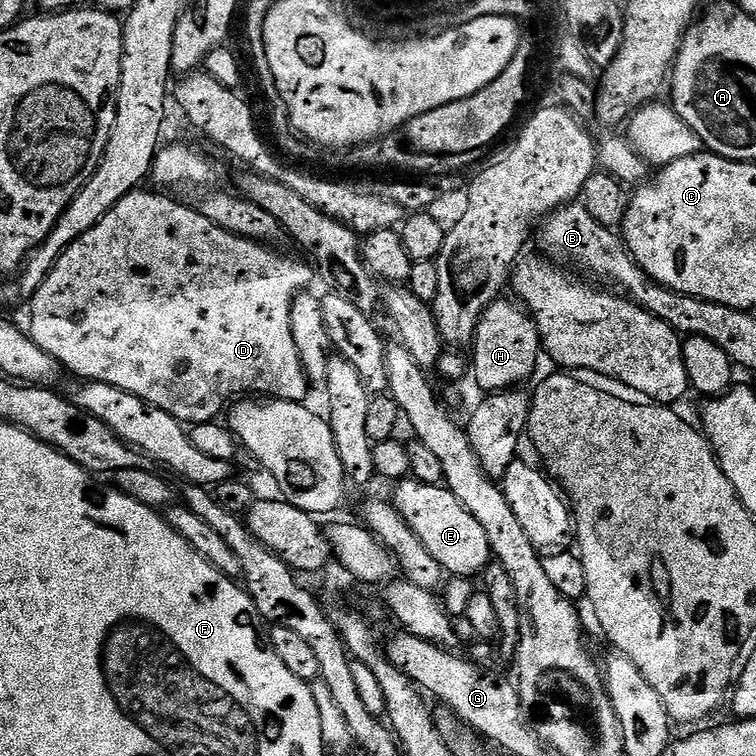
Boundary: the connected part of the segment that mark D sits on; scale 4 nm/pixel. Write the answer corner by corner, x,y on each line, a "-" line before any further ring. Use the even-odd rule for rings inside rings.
137,190
126,194
126,198
122,198
122,202
118,202
118,206
114,206
114,210
110,210
110,214
106,214
106,218
102,218
102,222
98,222
98,226
94,226
94,230
86,230
86,234
82,234
82,238
78,238
72,245
67,248
58,258
58,262
50,270
50,274
46,278
46,282
42,282
42,286
32,296
30,307
32,307
32,321
26,324
27,331
30,333
34,342
38,342
38,346
42,346
42,350
46,350
46,354
50,354
55,358
61,366
61,369
73,372
79,379
84,382
95,382
98,384
109,384
111,388
118,390
126,390
130,394
134,394
138,398
142,398
146,402
150,402
154,406
158,406
158,410
166,410
166,414
170,414
174,419
183,422
185,425
194,424
210,424
217,419
216,416
220,411
223,413
229,407
230,402
237,398
247,397
249,394
255,394
260,398
271,398
273,400
291,400
304,402
308,399
308,388
310,389
310,381
308,376
302,370
302,358
298,358
298,346
294,346
294,334
290,334
290,306
292,299
298,293
305,291
309,287
308,284
312,280
312,272
314,276
314,268
311,263
303,264
300,260
295,260
292,256
283,256
282,253
276,252
275,247
267,244
259,244
253,240
247,240
241,236
230,234
226,230
222,230
218,226
214,226
214,222
210,222
210,218
202,218
202,214
198,214
195,207
179,204
176,200
171,200
171,195
165,194
163,191
144,192
145,190

